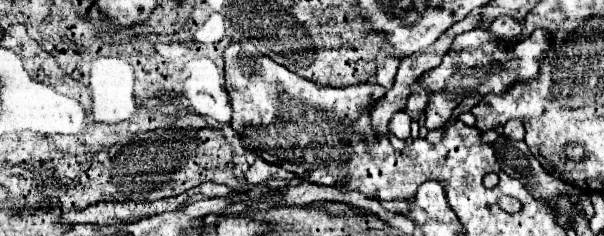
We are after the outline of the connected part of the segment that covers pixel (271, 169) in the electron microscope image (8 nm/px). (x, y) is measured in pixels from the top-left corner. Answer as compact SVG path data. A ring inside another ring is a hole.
M256 158L256 160L254 160L254 164L246 170L244 178L246 178L246 182L248 182L248 184L256 186L256 184L264 184L264 182L266 182L266 180L270 180L270 178L290 180L290 178L294 178L294 174L290 174L290 172L282 170L282 168L280 168L280 166L276 166L276 164L268 164L268 162L264 162L264 160Z

